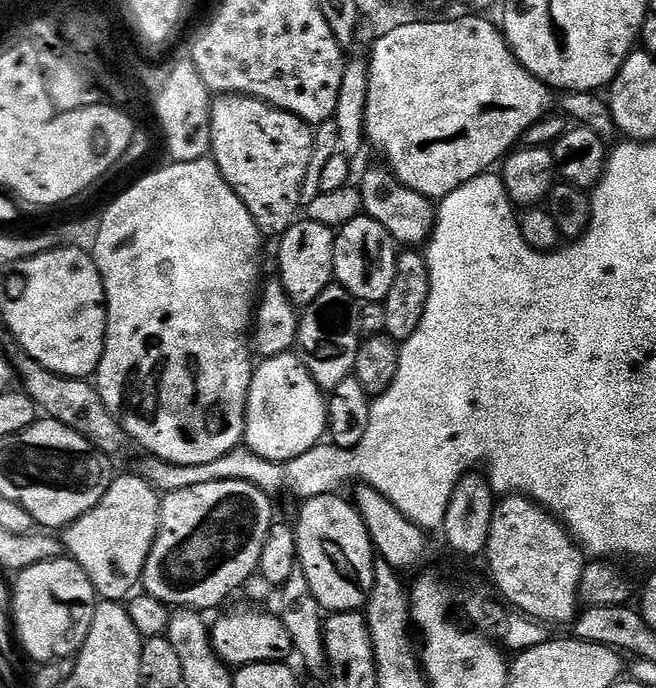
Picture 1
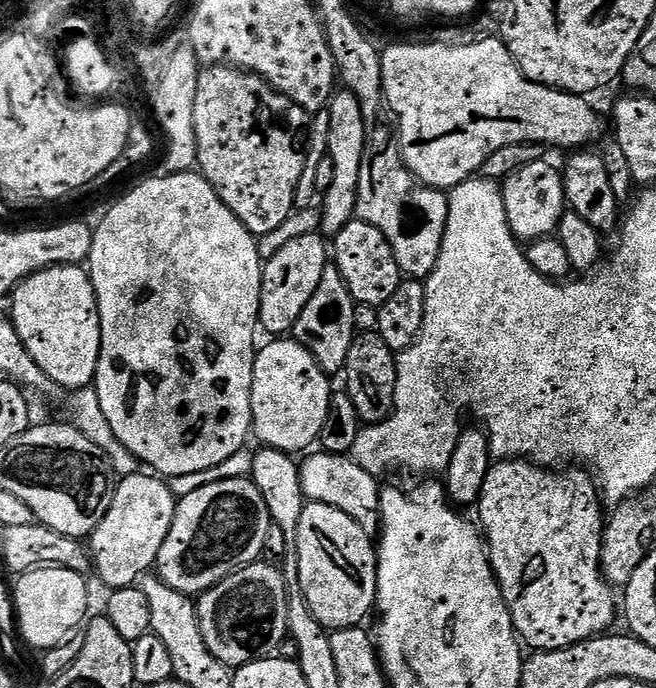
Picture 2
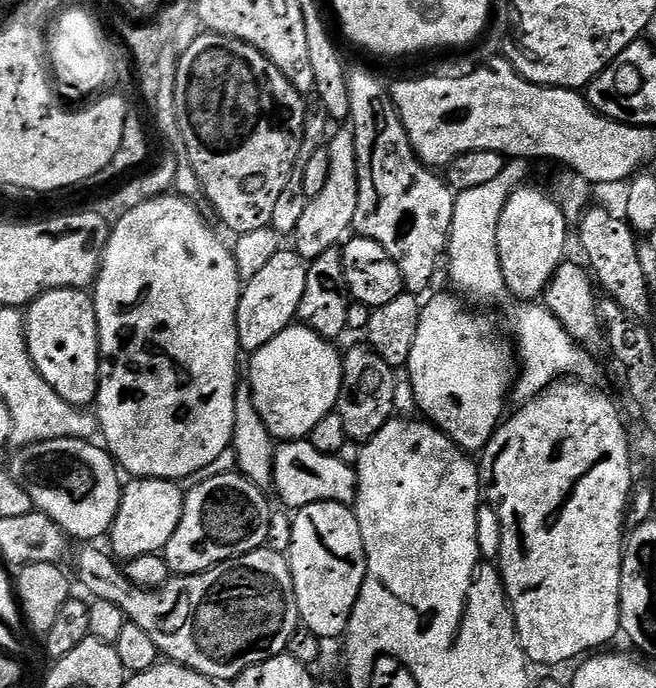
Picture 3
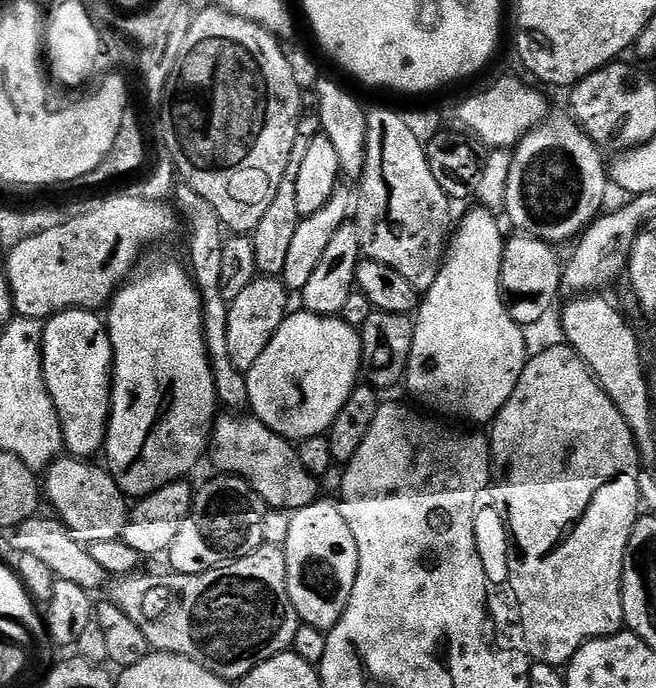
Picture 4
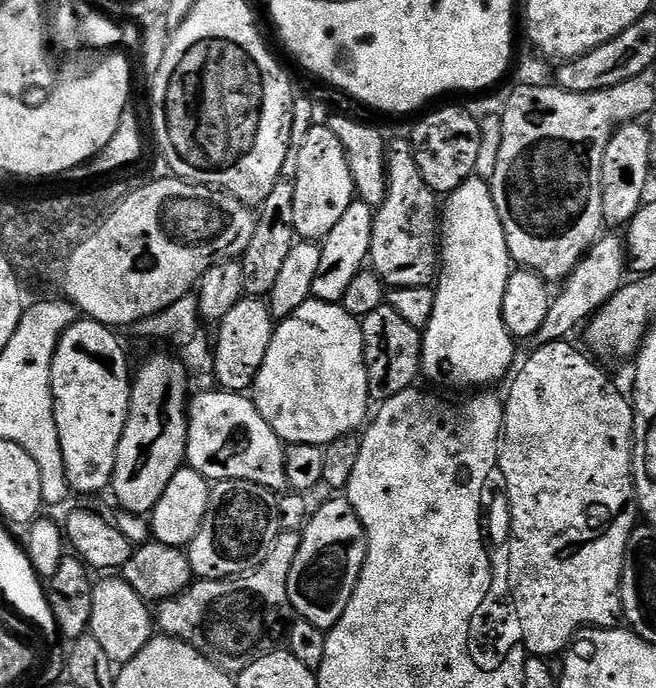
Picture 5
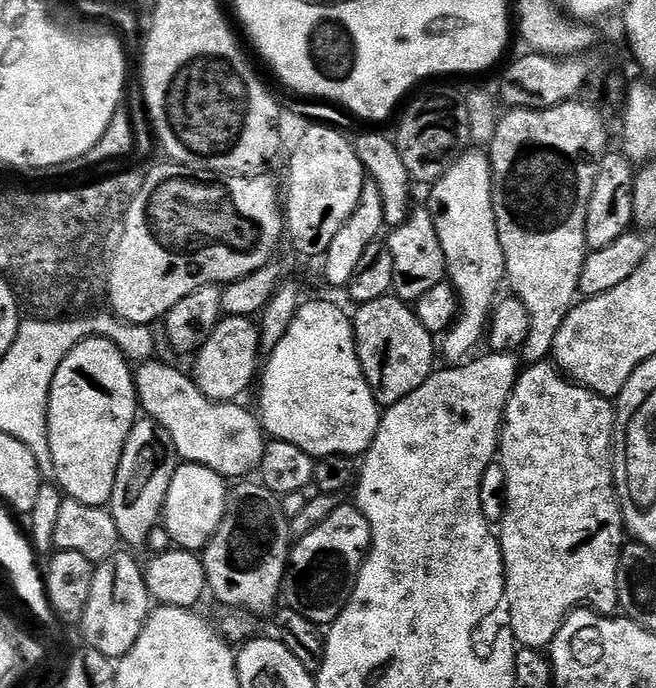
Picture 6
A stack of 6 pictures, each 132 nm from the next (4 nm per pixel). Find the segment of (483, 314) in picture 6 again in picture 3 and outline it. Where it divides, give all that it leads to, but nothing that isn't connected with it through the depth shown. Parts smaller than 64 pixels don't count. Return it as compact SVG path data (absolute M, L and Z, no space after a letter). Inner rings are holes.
M436 296L429 304L425 303L421 307L418 335L414 338L414 347L410 349L406 378L412 383L415 407L421 408L425 412L423 415L464 452L480 454L505 419L504 407L508 404L508 396L510 400L518 376L518 364L514 359L513 345L508 345L492 329L491 322L484 316L467 312L455 300L457 297L452 296Z

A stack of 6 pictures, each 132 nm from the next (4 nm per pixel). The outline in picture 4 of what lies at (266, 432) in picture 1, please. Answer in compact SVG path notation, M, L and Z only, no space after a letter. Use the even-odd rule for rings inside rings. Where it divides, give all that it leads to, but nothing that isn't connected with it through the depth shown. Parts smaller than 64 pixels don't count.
M293 311L284 317L270 346L262 350L258 362L254 362L254 366L246 374L249 386L248 404L256 419L289 442L325 435L334 418L338 418L342 406L346 406L346 398L350 398L350 394L358 386L359 380L356 379L359 376L361 379L362 376L360 332L351 328L339 315L320 316L316 312L299 311Z

